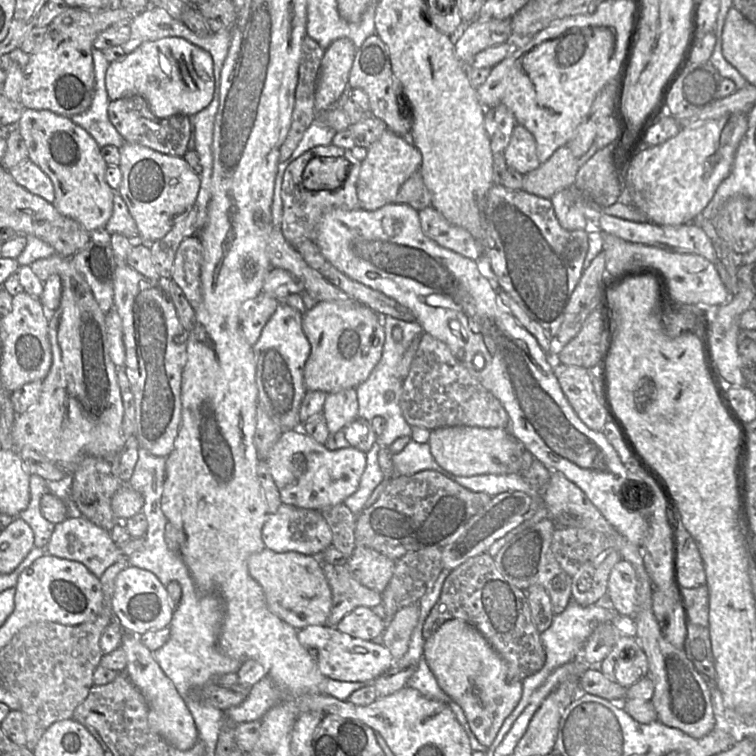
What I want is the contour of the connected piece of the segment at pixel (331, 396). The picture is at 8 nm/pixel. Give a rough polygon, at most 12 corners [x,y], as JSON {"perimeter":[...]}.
{"perimeter":[[356,389],[327,394],[322,412],[330,434],[358,417]]}

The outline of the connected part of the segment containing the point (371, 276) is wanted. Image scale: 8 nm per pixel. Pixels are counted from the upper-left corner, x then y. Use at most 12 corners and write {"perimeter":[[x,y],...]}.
{"perimeter":[[330,210],[314,242],[396,300],[500,401],[509,430],[635,546],[629,471],[549,355],[418,211]]}

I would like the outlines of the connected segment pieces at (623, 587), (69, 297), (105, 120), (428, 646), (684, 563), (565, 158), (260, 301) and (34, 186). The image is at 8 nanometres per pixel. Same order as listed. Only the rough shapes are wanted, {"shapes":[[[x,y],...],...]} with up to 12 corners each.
{"shapes":[[[630,562],[612,568],[607,599],[623,617],[637,611],[637,578]],[[71,257],[48,315],[52,364],[14,448],[72,475],[126,442],[105,314]],[[92,50],[95,86],[85,112],[70,118],[100,148],[125,141],[108,117],[110,63]],[[473,625],[424,643],[440,688],[489,748],[522,695]],[[672,499],[667,517],[677,558],[678,584],[705,584],[700,551]],[[567,146],[524,175],[522,190],[550,199],[580,169]],[[260,293],[240,308],[246,341],[254,346],[280,300]],[[30,159],[8,170],[17,184],[49,203],[50,178]]]}

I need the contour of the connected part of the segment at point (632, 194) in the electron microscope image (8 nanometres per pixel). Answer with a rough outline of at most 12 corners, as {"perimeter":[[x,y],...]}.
{"perimeter":[[747,113],[645,146],[620,201],[657,225],[699,218],[729,175]]}

